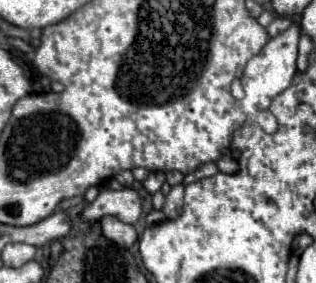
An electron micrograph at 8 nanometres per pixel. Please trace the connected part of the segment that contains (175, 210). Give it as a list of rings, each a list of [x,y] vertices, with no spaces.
[[[174,185],[172,191],[166,195],[166,203],[164,203],[164,209],[162,213],[168,217],[168,219],[174,219],[180,215],[182,211],[182,197],[184,197],[184,185]]]

